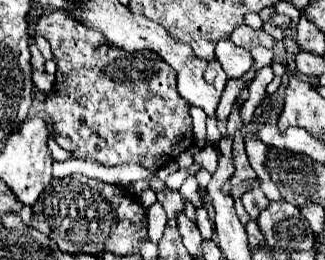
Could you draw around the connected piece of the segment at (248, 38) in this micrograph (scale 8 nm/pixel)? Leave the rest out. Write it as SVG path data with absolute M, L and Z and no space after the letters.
M241 25L239 29L235 29L231 33L231 41L239 47L245 47L245 49L251 49L255 45L263 45L264 47L273 47L274 40L271 36L267 35L267 31L263 29L251 29L247 25Z

